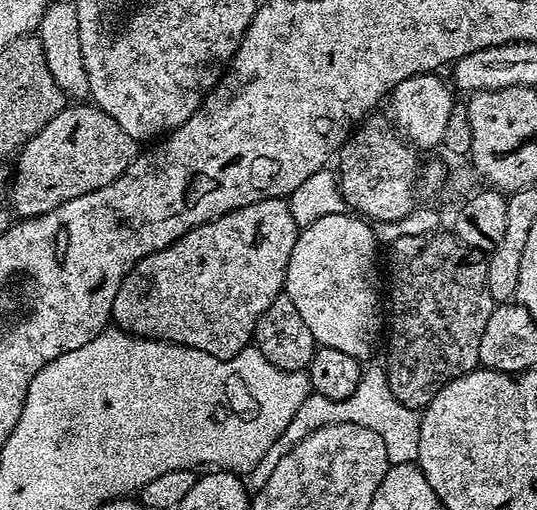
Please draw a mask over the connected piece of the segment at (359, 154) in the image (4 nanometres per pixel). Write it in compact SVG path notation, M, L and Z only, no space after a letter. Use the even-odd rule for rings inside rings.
M375 117L367 118L365 122L363 122L361 126L359 126L357 130L355 130L353 134L347 138L346 142L338 148L336 152L336 164L338 163L338 167L336 166L338 187L340 190L342 190L342 197L346 200L347 204L349 204L351 208L359 207L359 209L354 209L357 209L359 212L361 212L361 214L365 216L367 220L375 221L374 219L378 219L377 221L381 221L382 223L397 223L398 220L406 218L406 216L409 215L411 211L415 210L416 207L416 202L414 203L414 187L416 191L416 184L420 179L420 162L418 163L417 155L419 152L415 150L415 148L411 146L411 144L407 142L407 140L403 138L403 136L399 134L399 132L395 130L395 128L391 126L391 124L387 122L385 118L382 118L383 120L374 118Z

